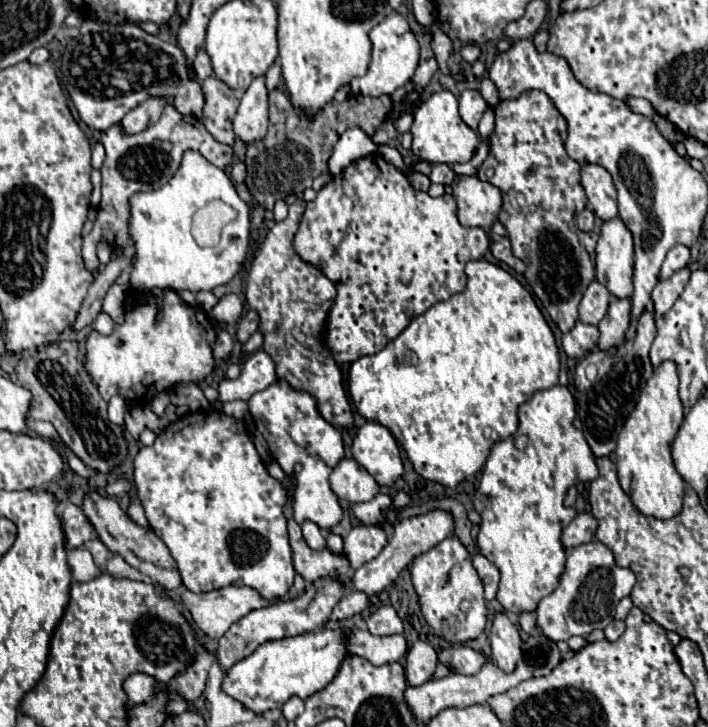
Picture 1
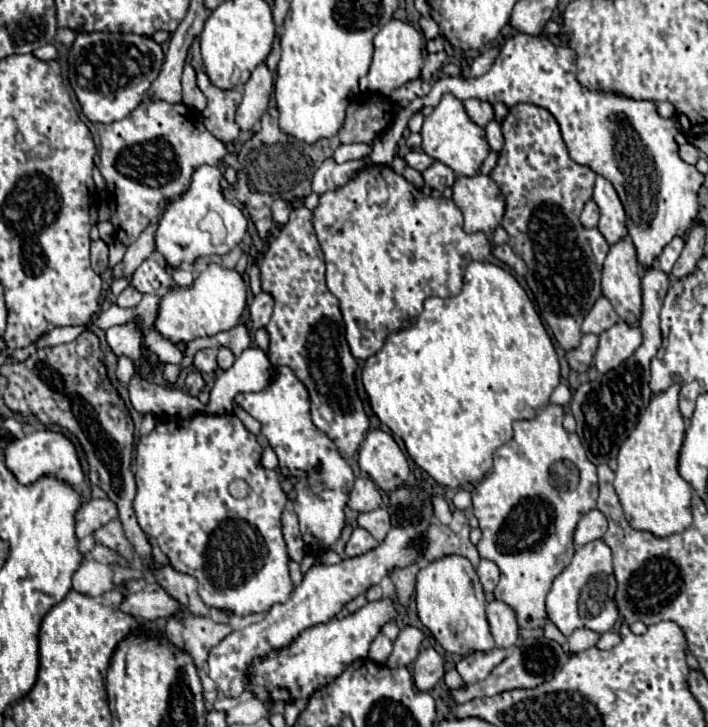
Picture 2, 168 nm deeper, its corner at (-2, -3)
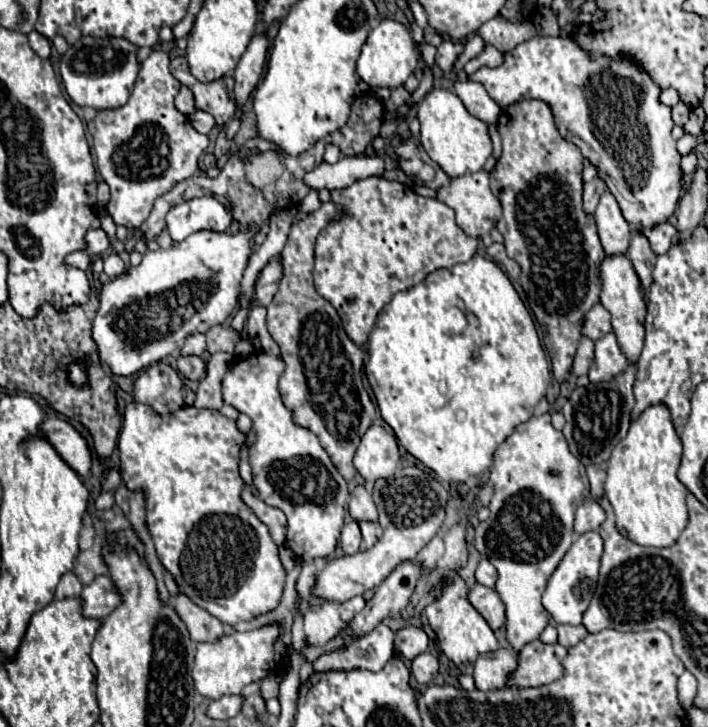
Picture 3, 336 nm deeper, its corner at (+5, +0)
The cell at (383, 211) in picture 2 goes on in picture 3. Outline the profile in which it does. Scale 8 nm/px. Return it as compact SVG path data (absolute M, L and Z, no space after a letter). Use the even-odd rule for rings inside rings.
M368 177L356 181L346 189L332 191L332 201L344 205L346 213L340 221L330 223L326 229L322 229L316 239L314 287L318 295L330 301L332 307L338 311L348 337L356 345L364 345L368 341L376 315L398 291L414 287L436 269L466 263L476 253L478 241L468 237L456 225L454 211L448 205L440 203L438 199L426 199L422 195L416 195L410 187L398 181L388 181L384 177Z

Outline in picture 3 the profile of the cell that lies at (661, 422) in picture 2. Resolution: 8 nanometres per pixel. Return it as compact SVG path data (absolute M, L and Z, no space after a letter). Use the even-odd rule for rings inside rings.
M666 405L648 407L636 421L632 421L628 435L612 451L612 457L608 461L608 477L604 483L604 491L614 509L618 531L630 541L634 541L636 545L670 547L678 541L680 533L688 523L688 509L684 501L688 489L676 477L680 455L682 455L682 443L674 431L670 411L666 409Z

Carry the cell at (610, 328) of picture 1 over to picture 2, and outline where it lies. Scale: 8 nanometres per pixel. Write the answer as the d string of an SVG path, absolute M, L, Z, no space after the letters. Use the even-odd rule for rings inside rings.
M619 320L613 328L599 334L599 350L595 354L595 366L599 372L609 372L625 362L641 346L641 330L625 320Z

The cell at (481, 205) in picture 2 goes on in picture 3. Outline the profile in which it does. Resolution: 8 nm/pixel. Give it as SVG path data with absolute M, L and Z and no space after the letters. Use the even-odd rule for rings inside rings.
M476 171L476 173L464 173L462 177L456 177L450 181L448 187L442 187L438 189L438 201L446 203L448 207L454 209L456 213L456 223L458 227L474 237L474 239L482 239L484 235L488 235L498 219L502 217L502 205L500 201L492 195L490 187L488 187L488 173L486 171Z

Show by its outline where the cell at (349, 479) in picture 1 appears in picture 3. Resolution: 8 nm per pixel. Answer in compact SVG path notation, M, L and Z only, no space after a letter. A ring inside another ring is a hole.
M362 485L352 489L348 511L350 511L352 519L358 523L360 521L378 521L378 511L376 511L376 505L372 501L372 495Z

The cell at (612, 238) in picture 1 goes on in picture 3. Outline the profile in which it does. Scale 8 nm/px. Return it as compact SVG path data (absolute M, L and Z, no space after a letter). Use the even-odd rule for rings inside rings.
M626 255L606 257L600 275L602 275L600 303L612 313L612 327L614 327L614 335L618 337L618 345L622 353L626 353L628 363L634 363L638 359L638 353L642 351L642 341L644 341L644 317L646 317L644 289Z

